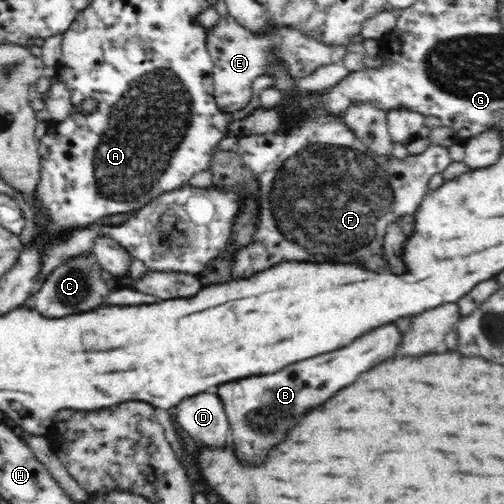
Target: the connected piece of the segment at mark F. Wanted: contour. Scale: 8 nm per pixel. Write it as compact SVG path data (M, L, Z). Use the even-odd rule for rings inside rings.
M310 109L303 117L294 117L289 120L291 127L275 133L263 135L248 135L238 138L233 148L241 157L242 164L260 183L260 196L258 196L258 216L256 233L252 244L234 252L232 262L232 280L240 280L252 276L254 272L262 272L272 268L278 262L286 260L310 260L314 264L366 264L366 268L384 272L388 264L384 260L382 242L384 234L378 230L378 220L390 216L400 220L406 214L414 214L421 206L428 189L428 182L435 174L442 173L452 162L448 149L444 146L430 144L424 152L420 153L420 166L418 155L416 158L408 156L403 159L384 157L370 150L346 126L342 117L326 115L322 109ZM380 232L380 248L354 248L366 246L374 236Z

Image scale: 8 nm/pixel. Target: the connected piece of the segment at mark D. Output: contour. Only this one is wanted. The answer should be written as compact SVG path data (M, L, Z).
M198 394L182 400L172 414L182 428L202 446L222 448L228 438L228 420L216 394Z

